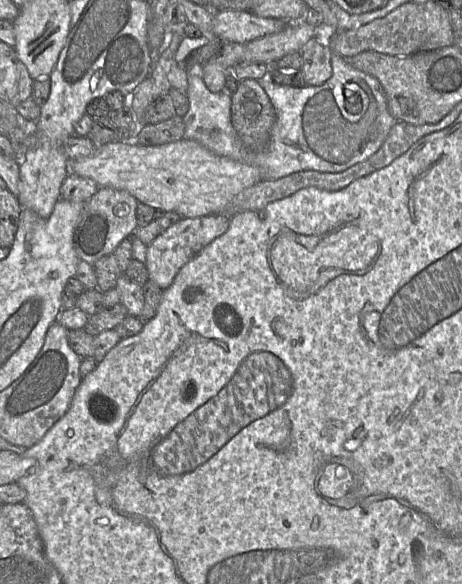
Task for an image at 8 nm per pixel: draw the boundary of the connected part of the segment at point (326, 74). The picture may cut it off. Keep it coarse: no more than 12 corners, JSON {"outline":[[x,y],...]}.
{"outline":[[318,34],[301,51],[308,86],[332,76],[330,35]]}

